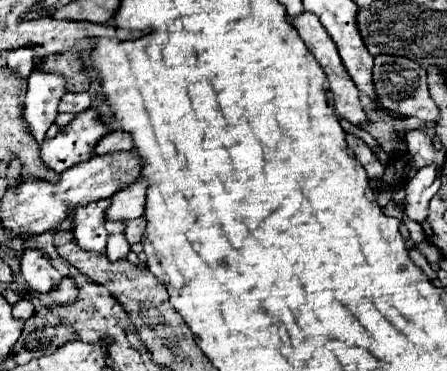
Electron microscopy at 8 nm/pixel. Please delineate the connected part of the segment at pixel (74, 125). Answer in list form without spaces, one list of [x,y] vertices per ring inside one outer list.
[[[88,109],[78,113],[56,137],[44,141],[42,161],[60,175],[70,167],[92,159],[94,147],[106,135],[110,135],[110,129],[100,121],[98,111]]]

